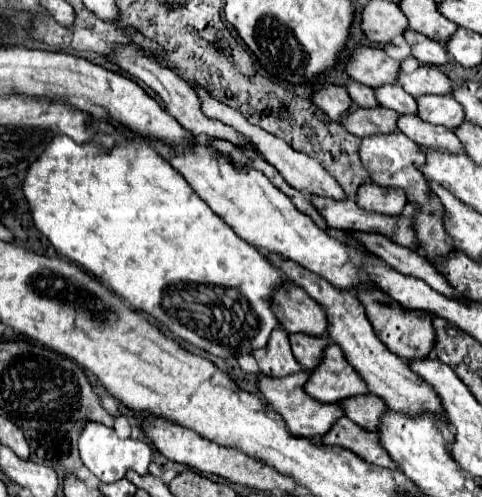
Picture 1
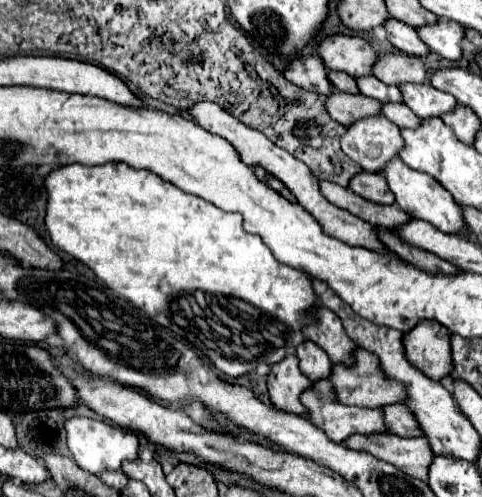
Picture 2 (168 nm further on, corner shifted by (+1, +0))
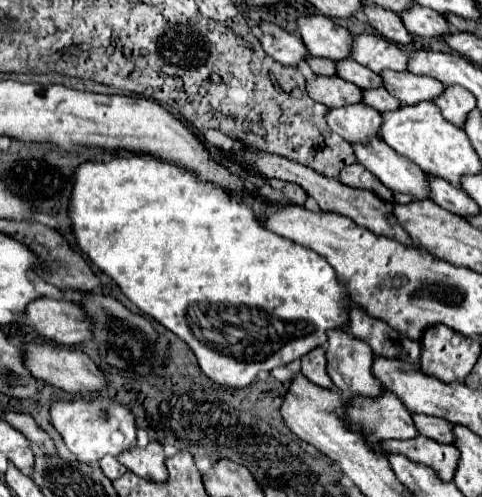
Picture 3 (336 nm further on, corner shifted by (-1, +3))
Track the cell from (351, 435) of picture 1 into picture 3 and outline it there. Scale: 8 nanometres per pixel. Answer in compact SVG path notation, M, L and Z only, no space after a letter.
M416 435L404 441L382 441L372 445L382 455L404 455L412 463L422 463L436 471L440 481L452 481L458 461L458 451L452 445L432 441L424 435Z

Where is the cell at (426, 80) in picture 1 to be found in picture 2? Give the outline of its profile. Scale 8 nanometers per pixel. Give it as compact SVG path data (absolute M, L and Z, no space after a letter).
M378 54L372 74L384 84L400 86L404 82L428 82L428 70L418 56Z

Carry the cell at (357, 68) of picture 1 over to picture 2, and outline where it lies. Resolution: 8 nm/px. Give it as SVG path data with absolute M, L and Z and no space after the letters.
M332 34L318 42L318 54L328 70L342 70L354 78L372 74L376 50L360 36Z

